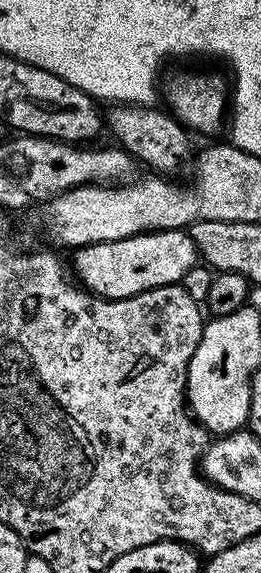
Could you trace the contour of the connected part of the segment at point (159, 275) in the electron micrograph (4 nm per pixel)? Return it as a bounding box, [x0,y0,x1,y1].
[73,228,197,301]

